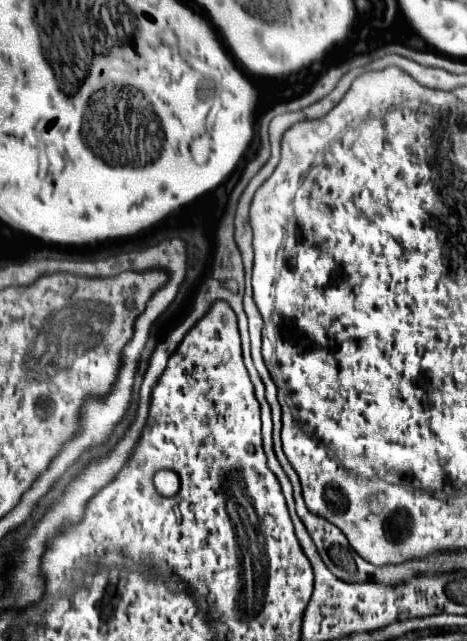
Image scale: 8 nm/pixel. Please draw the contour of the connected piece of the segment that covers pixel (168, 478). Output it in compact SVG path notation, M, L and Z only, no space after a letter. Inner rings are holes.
M161 470L155 474L155 488L163 496L173 496L179 492L179 476L175 476L171 470Z

